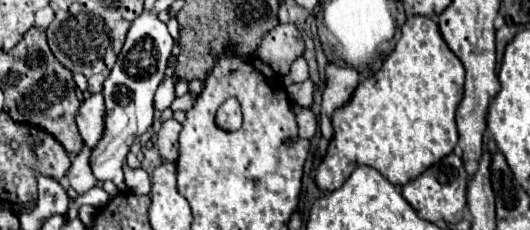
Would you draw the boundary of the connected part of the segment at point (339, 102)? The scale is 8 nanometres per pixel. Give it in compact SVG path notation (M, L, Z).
M328 64L326 66L326 88L322 94L322 136L326 140L334 138L334 128L332 128L332 114L334 110L346 106L358 86L358 72L350 66L336 66Z

